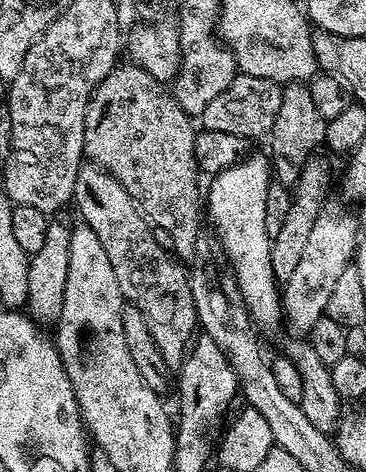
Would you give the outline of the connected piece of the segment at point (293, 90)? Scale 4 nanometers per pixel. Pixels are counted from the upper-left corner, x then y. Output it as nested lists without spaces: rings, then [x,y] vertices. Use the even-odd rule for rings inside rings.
[[[305,82],[288,83],[281,91],[279,112],[275,115],[275,124],[267,136],[271,152],[269,160],[276,181],[292,187],[298,180],[306,161],[325,140],[326,119],[321,116],[318,99],[308,90]]]

